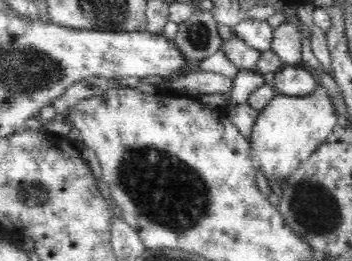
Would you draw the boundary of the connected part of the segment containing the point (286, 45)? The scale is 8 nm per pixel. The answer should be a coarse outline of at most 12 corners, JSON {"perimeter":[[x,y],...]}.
{"perimeter":[[285,21],[274,28],[271,50],[283,66],[302,62],[302,33]]}

